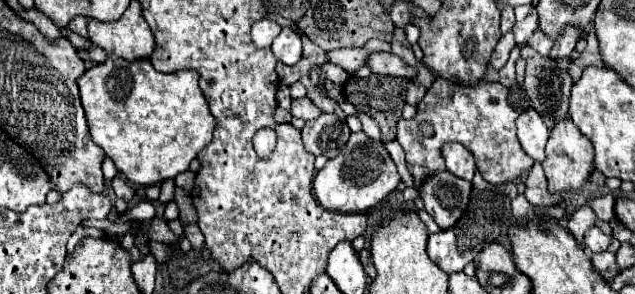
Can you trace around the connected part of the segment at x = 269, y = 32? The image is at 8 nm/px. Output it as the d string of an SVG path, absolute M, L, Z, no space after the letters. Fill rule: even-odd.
M262 18L258 20L254 26L252 26L252 42L258 46L258 48L268 48L272 44L272 40L280 34L280 26L270 20L270 18Z

